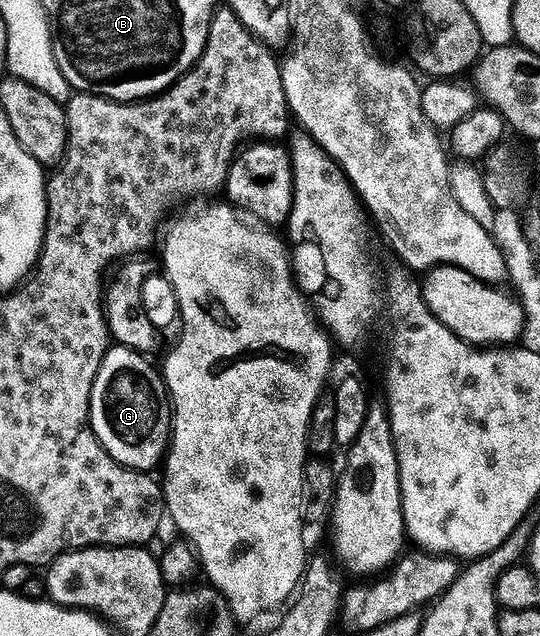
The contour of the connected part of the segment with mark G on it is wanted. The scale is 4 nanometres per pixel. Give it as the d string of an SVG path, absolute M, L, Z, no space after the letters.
M113 345L101 363L90 399L91 427L99 443L107 453L123 468L150 474L158 470L166 458L170 447L173 412L163 384L162 374L146 360L142 352L129 350L128 347Z

